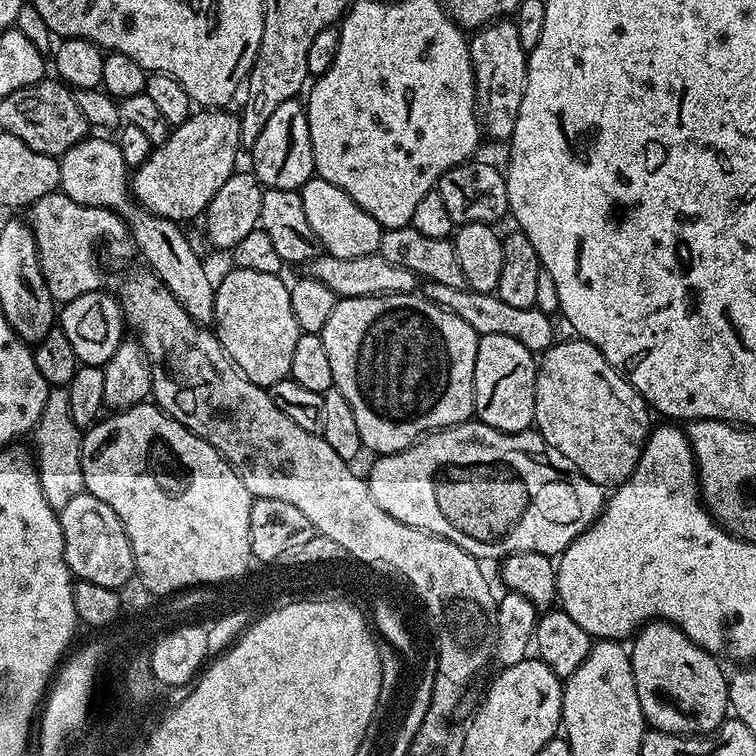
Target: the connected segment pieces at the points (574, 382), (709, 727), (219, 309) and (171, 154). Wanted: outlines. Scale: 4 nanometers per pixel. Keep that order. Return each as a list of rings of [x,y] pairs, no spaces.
[[[571,338],[553,343],[539,357],[536,369],[536,418],[535,431],[549,449],[565,456],[579,475],[599,484],[605,490],[615,489],[630,478],[638,466],[644,443],[648,440],[650,409],[636,392],[627,376],[616,371],[610,362],[588,340]]]
[[[650,620],[635,633],[630,644],[634,686],[638,690],[638,702],[642,702],[645,721],[655,731],[673,732],[676,736],[699,736],[713,732],[723,724],[730,712],[728,702],[729,677],[724,676],[720,664],[713,653],[700,648],[678,626],[668,620]]]
[[[233,267],[216,284],[214,298],[214,331],[228,359],[250,382],[269,388],[274,382],[289,379],[294,345],[300,327],[290,307],[290,287],[277,274]]]
[[[196,110],[193,111],[192,115],[189,116],[186,122],[175,125],[169,131],[168,138],[162,143],[155,145],[152,149],[152,153],[146,158],[146,162],[142,162],[142,166],[135,169],[130,176],[130,191],[136,201],[144,208],[149,208],[152,213],[156,216],[161,216],[167,220],[175,220],[177,222],[185,222],[184,220],[192,220],[195,216],[198,218],[203,217],[207,210],[208,203],[214,198],[214,194],[218,192],[226,182],[233,172],[237,171],[238,164],[236,164],[236,159],[242,155],[242,149],[240,146],[240,117],[239,115],[233,114],[232,116],[228,113],[228,110]]]

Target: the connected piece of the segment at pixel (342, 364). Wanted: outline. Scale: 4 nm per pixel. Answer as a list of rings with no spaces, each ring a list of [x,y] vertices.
[[[396,292],[393,296],[363,296],[362,298],[337,299],[334,310],[326,322],[323,330],[326,342],[326,354],[330,357],[330,367],[334,369],[334,387],[350,402],[350,410],[354,410],[354,422],[358,422],[360,443],[372,454],[387,454],[400,452],[409,448],[422,436],[435,432],[441,428],[452,428],[456,424],[463,424],[474,416],[476,403],[474,402],[474,362],[478,354],[478,335],[456,313],[449,312],[442,305],[430,301],[423,294],[409,294]]]

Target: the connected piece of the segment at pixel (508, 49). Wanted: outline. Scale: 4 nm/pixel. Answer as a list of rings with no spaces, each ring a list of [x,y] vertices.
[[[501,18],[475,29],[471,33],[468,49],[472,69],[476,75],[476,106],[485,137],[492,140],[511,141],[518,110],[522,110],[522,94],[526,90],[528,53],[518,38],[515,19]]]

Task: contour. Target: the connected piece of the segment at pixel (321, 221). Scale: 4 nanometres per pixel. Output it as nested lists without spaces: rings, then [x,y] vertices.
[[[313,175],[298,191],[302,198],[302,210],[306,210],[306,218],[327,255],[334,258],[366,258],[379,253],[380,224],[374,222],[374,218],[370,218],[370,214],[366,214],[366,210],[362,210],[350,194],[346,194],[346,190]]]

